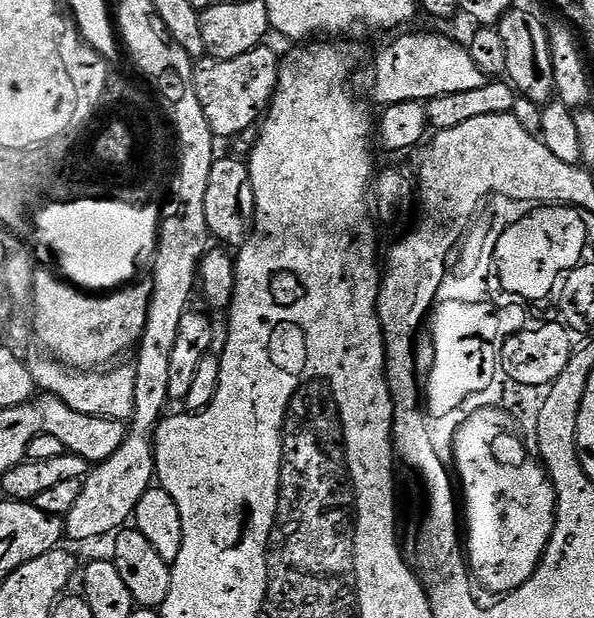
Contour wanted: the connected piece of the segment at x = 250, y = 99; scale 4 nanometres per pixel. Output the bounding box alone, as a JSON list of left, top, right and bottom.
[193,44,281,140]

